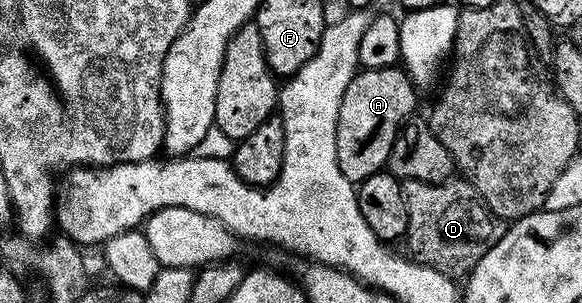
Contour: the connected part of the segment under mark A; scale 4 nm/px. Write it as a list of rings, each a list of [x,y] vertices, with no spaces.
[[[401,67],[367,68],[355,72],[352,82],[348,82],[348,90],[344,90],[344,98],[340,98],[340,118],[336,122],[336,162],[340,162],[340,174],[344,174],[344,178],[361,182],[373,172],[386,168],[386,160],[403,124],[413,117],[410,115],[414,112],[417,94],[414,81]]]

